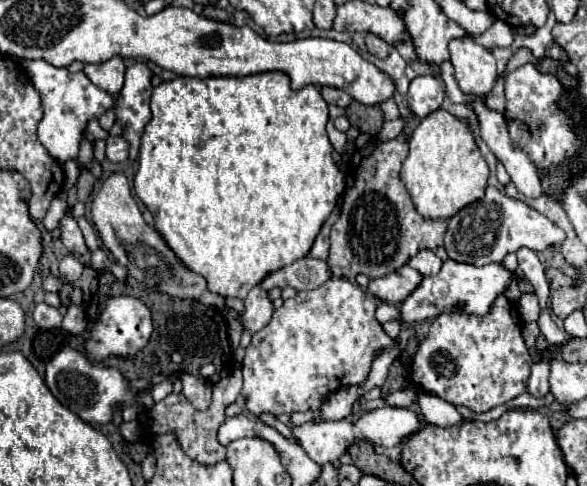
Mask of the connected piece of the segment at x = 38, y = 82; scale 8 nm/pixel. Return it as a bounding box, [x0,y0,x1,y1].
[20,61,114,163]

